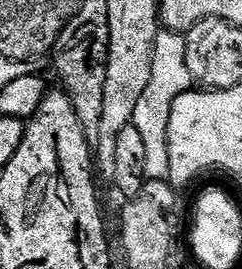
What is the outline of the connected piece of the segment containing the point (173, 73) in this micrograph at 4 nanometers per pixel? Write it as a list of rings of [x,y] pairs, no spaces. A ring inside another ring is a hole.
[[[162,29],[156,35],[156,47],[152,55],[152,79],[148,79],[148,88],[144,90],[144,95],[140,95],[140,103],[136,103],[136,115],[132,122],[144,139],[144,171],[151,181],[164,181],[169,178],[168,119],[172,119],[172,103],[176,103],[180,95],[191,92],[193,85],[192,71],[188,71],[185,36],[170,29]]]

